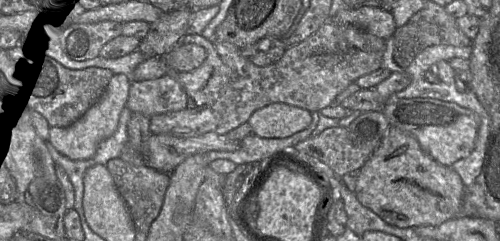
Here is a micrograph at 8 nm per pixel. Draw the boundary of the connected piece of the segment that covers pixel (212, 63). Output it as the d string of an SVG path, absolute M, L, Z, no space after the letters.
M188 32L179 44L197 44L206 51L206 59L196 69L181 72L165 64L165 72L181 84L197 107L213 103L225 82L225 66L218 55L214 40Z

